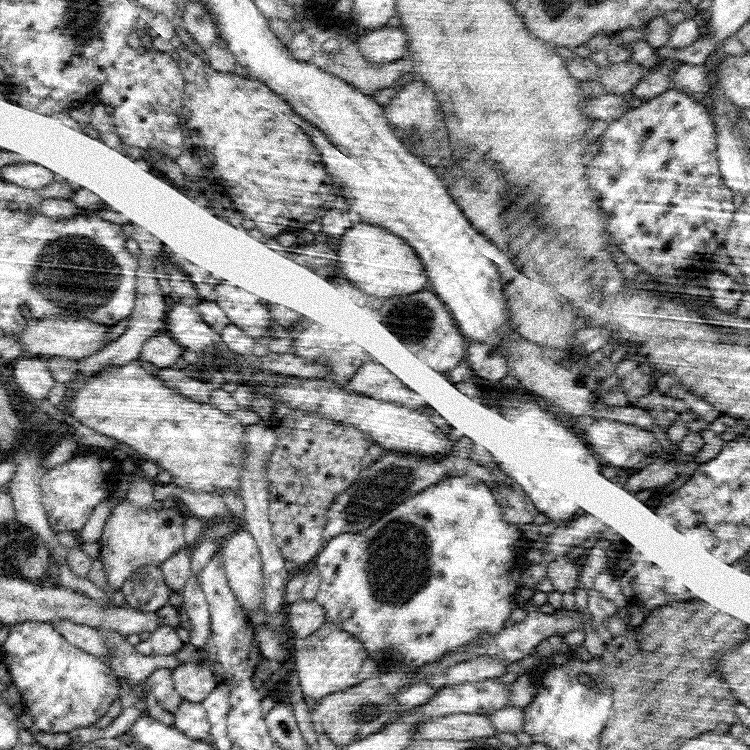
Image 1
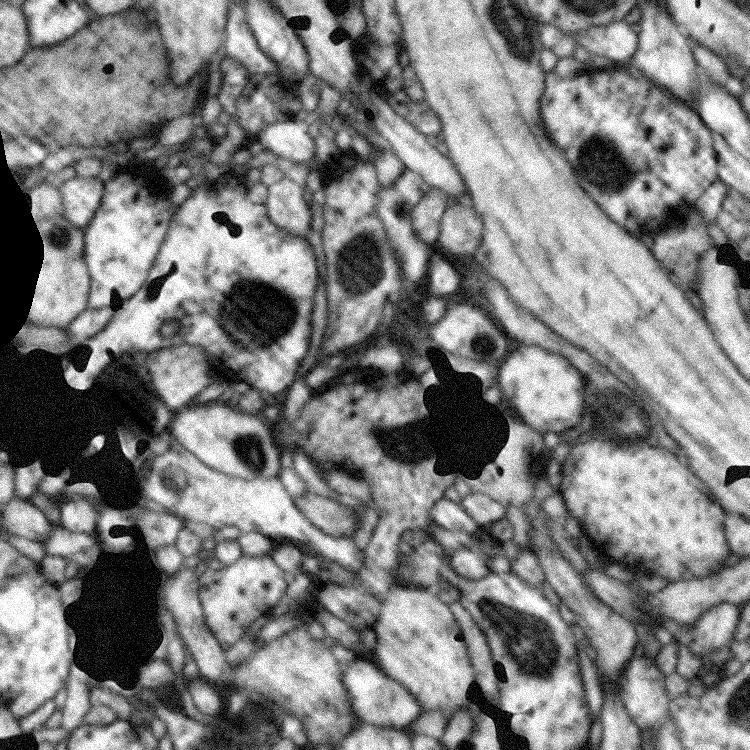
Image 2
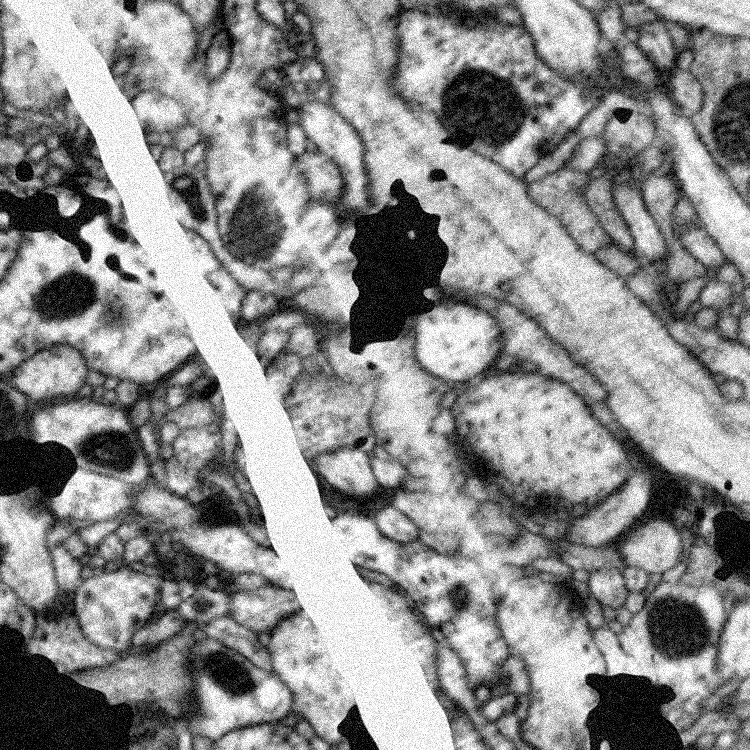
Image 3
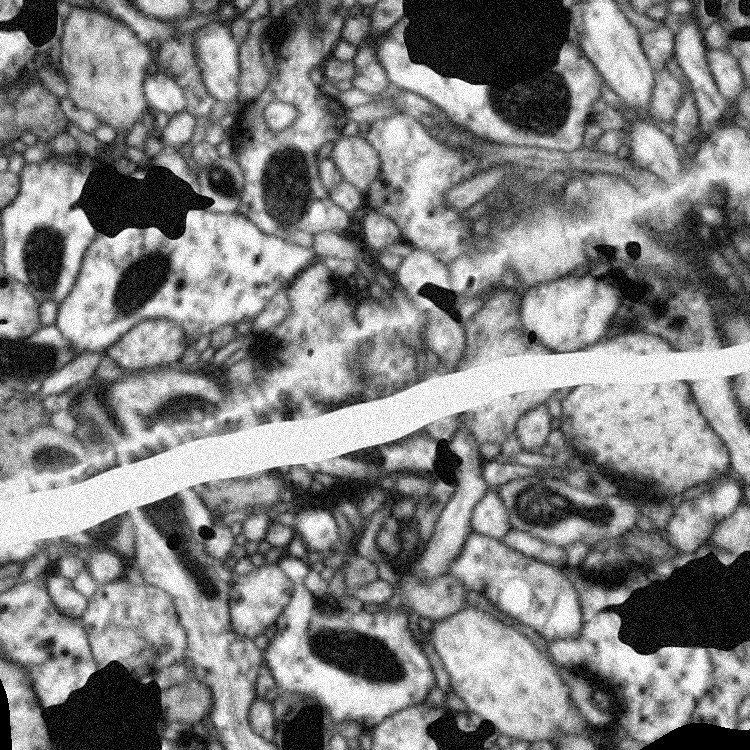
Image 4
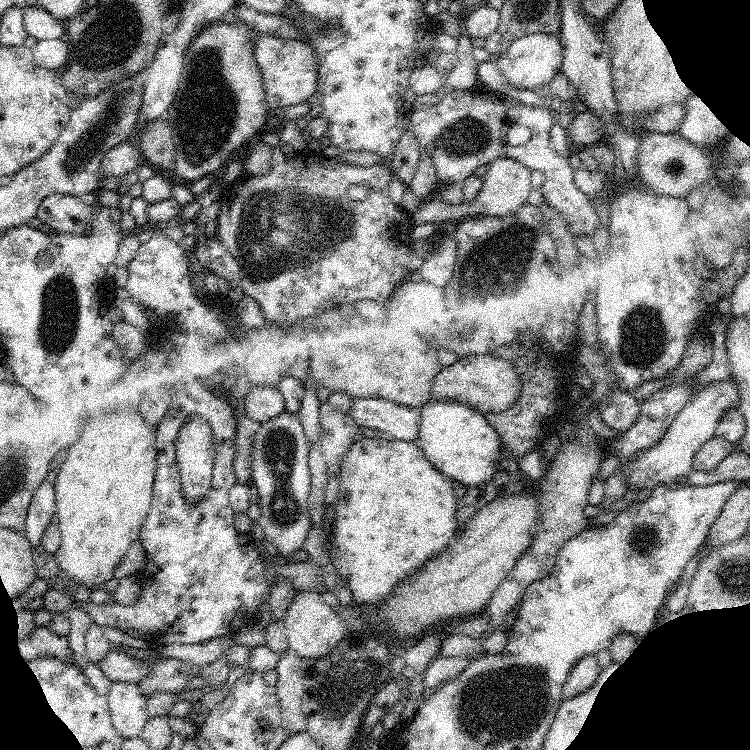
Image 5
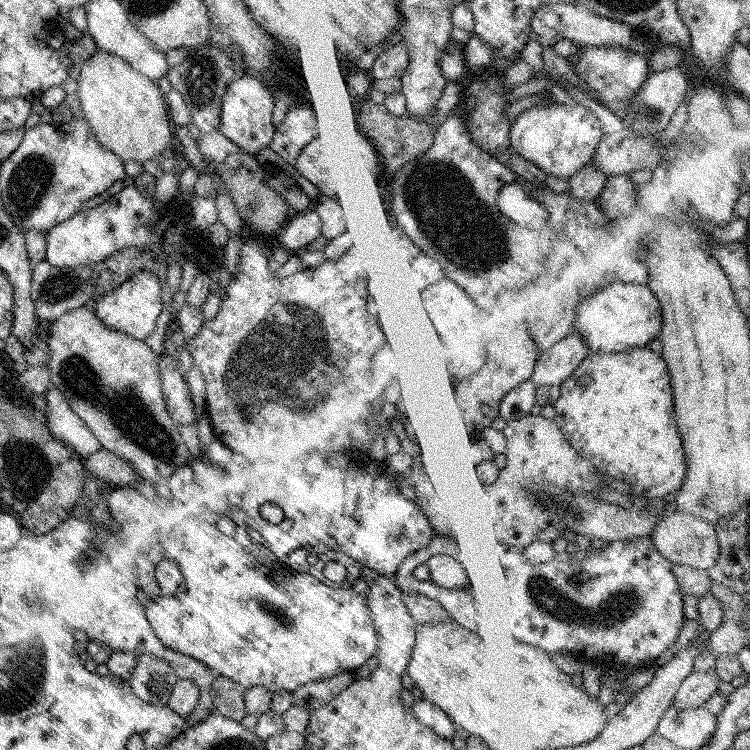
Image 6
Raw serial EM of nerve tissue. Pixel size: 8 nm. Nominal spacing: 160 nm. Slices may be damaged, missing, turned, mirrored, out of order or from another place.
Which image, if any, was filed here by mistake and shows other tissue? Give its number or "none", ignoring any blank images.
none

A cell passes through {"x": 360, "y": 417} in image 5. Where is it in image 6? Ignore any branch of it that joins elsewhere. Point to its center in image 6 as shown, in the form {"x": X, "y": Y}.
{"x": 553, "y": 368}

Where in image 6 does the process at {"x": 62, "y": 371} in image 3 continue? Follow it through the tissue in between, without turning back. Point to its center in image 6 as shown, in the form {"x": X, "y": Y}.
{"x": 135, "y": 308}

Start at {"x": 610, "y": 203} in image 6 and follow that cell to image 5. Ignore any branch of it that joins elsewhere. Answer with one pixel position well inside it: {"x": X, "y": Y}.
{"x": 619, "y": 410}

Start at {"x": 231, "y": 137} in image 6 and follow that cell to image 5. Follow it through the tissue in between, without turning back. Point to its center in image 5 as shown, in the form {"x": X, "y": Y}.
{"x": 530, "y": 62}

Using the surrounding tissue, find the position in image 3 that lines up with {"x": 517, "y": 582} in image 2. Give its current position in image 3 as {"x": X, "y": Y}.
{"x": 438, "y": 546}

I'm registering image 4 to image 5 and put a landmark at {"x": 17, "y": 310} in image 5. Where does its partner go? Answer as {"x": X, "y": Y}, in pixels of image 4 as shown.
{"x": 322, "y": 687}

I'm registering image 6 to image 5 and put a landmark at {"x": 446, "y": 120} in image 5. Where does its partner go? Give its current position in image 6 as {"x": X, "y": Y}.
{"x": 252, "y": 197}

